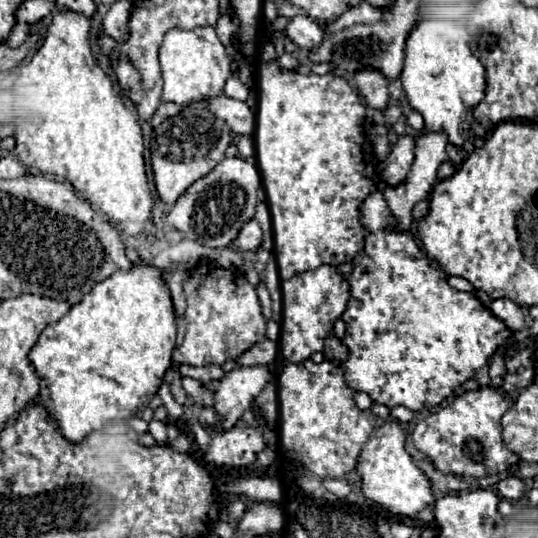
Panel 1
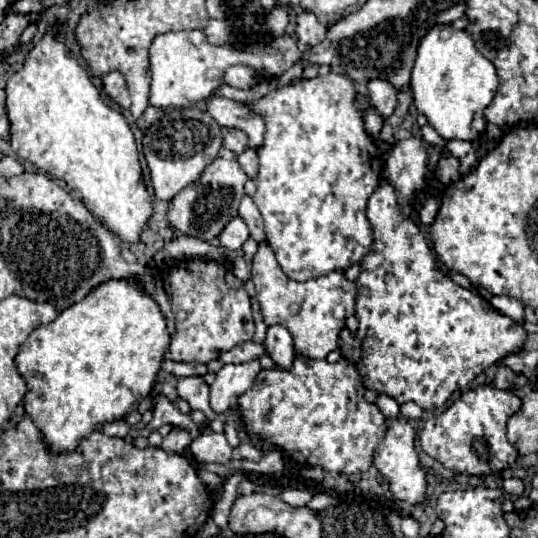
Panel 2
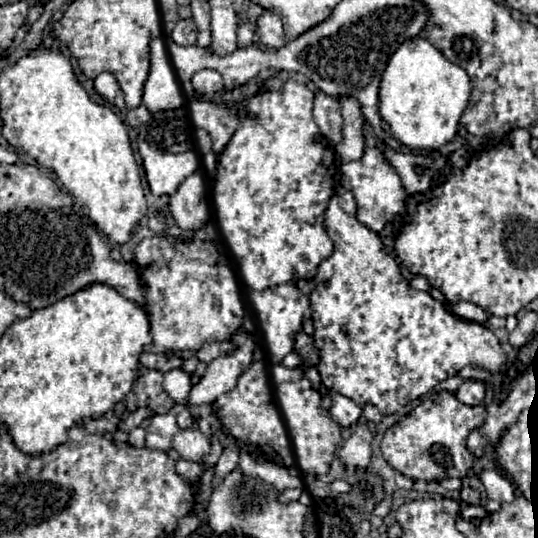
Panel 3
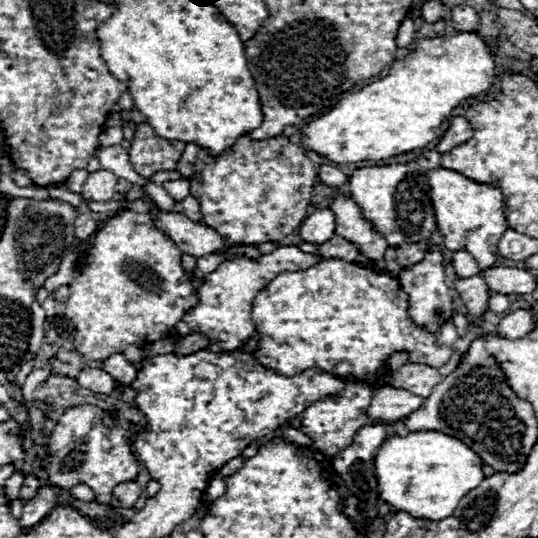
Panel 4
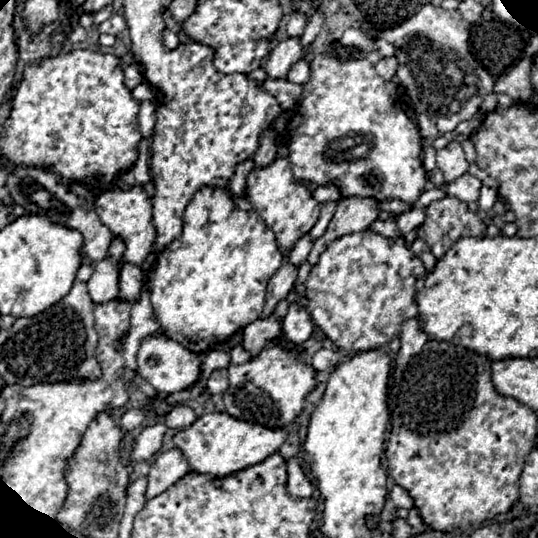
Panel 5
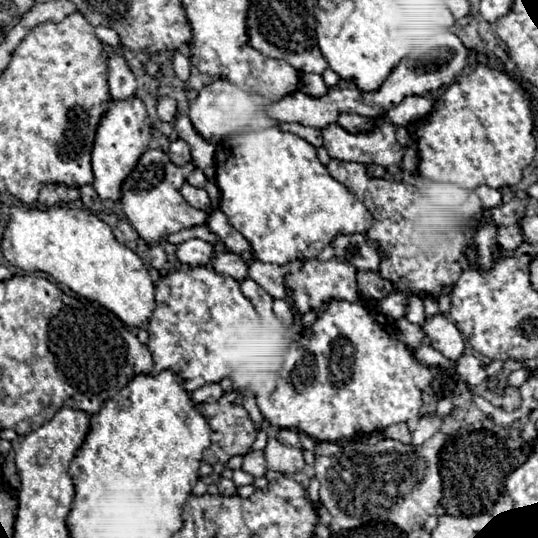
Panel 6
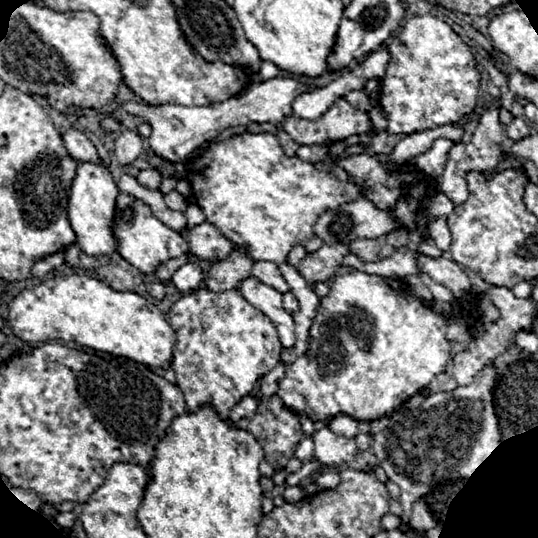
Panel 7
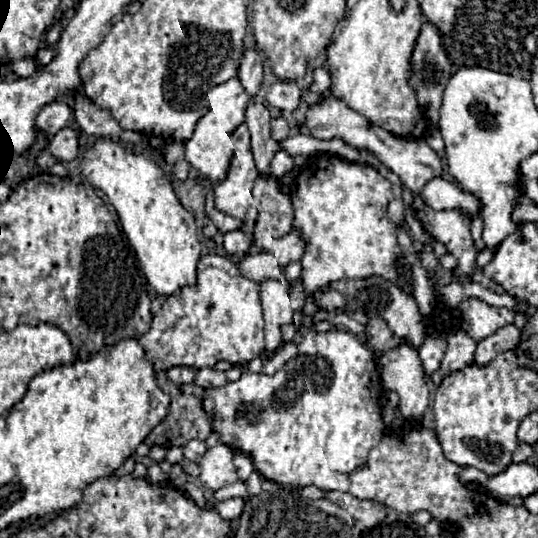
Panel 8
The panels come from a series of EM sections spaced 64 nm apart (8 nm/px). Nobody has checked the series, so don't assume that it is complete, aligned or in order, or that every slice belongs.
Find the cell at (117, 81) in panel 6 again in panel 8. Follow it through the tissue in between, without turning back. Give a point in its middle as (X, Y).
(251, 68)

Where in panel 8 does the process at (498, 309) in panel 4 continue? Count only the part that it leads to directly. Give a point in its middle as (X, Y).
(413, 160)

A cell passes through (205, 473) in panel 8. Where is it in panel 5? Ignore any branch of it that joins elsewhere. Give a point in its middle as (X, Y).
(451, 159)

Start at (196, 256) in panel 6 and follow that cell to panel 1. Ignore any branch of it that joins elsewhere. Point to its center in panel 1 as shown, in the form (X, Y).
(249, 238)

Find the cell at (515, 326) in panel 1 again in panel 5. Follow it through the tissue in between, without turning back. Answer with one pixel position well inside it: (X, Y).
(143, 91)

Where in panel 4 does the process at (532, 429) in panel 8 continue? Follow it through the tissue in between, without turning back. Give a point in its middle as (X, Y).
(124, 495)

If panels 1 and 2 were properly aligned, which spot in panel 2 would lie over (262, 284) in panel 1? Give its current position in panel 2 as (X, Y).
(251, 284)

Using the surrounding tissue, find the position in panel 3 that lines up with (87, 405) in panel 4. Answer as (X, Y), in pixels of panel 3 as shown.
(383, 443)

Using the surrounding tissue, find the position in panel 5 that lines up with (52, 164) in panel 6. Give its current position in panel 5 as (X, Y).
(277, 494)

